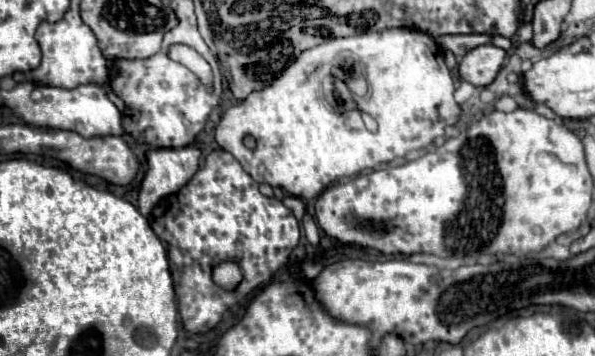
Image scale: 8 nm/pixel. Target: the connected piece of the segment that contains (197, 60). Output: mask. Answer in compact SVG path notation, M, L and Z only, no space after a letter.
M173 45L171 51L169 51L169 57L173 61L179 61L185 67L189 67L207 87L211 87L211 81L213 81L211 67L209 67L209 63L195 49L191 49L187 45Z

